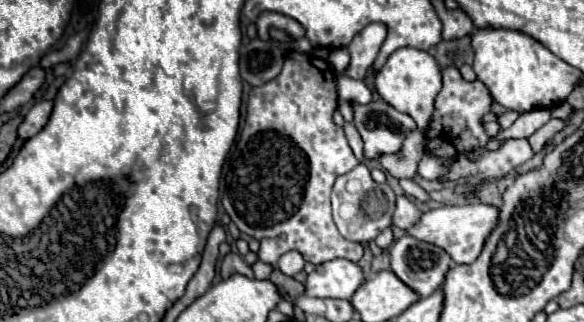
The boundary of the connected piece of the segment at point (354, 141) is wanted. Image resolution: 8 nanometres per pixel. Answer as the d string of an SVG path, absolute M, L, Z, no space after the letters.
M345 122L345 126L343 126L343 130L345 130L345 136L347 136L347 140L349 140L349 146L353 148L353 152L355 152L355 156L357 156L359 160L365 160L365 156L363 156L363 142L361 142L361 136L359 136L359 132L357 132L357 128L355 128L353 124L349 124L349 122Z

